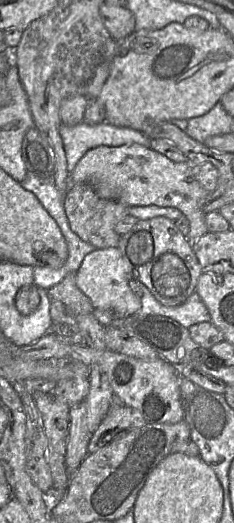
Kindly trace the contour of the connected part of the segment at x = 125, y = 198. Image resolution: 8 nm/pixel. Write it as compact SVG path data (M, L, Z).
M137 143L119 147L98 146L84 154L71 176L74 184L88 184L101 198L118 201L127 207L156 205L177 208L189 221L188 239L192 243L208 232L201 206L209 192L195 179L188 162L174 162Z

